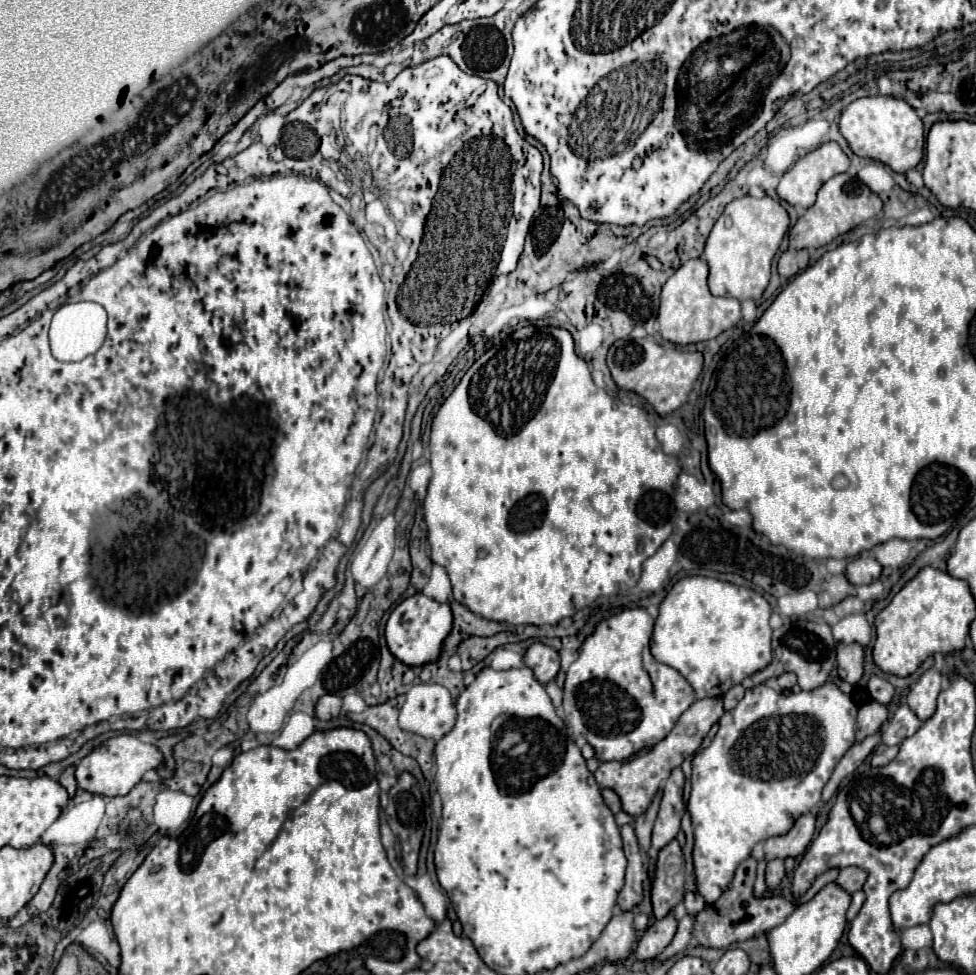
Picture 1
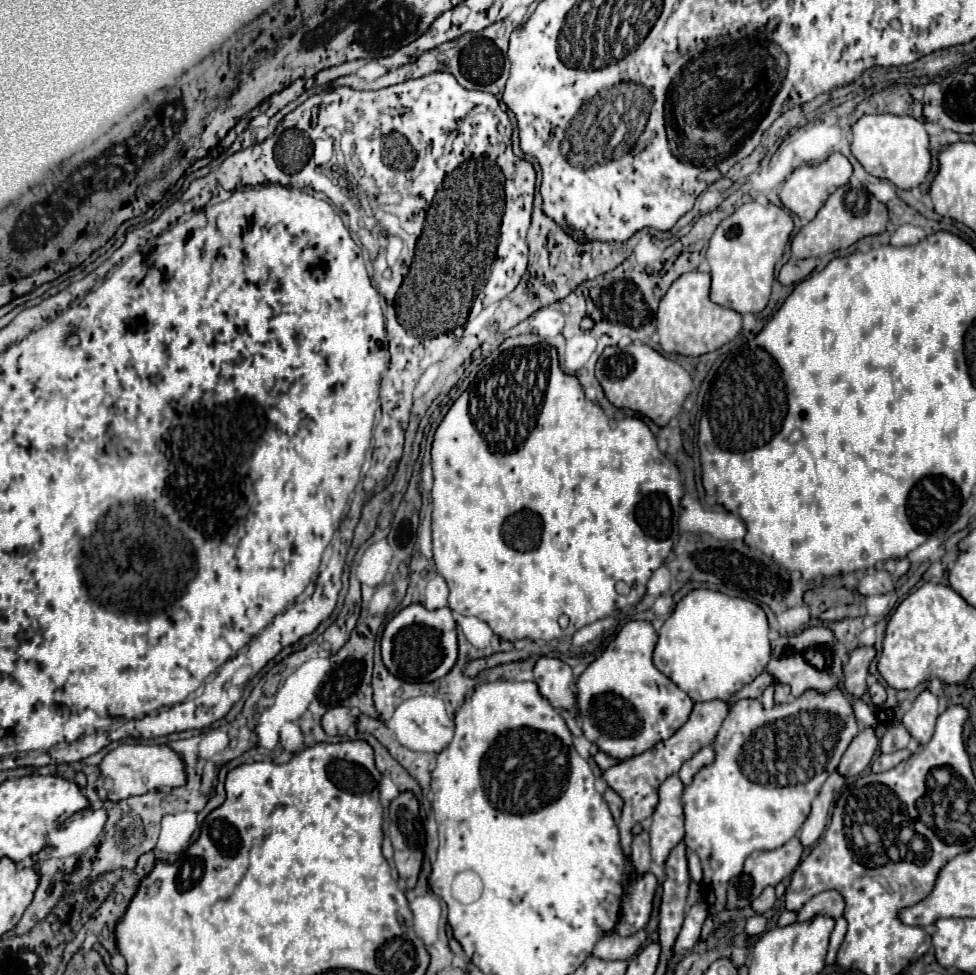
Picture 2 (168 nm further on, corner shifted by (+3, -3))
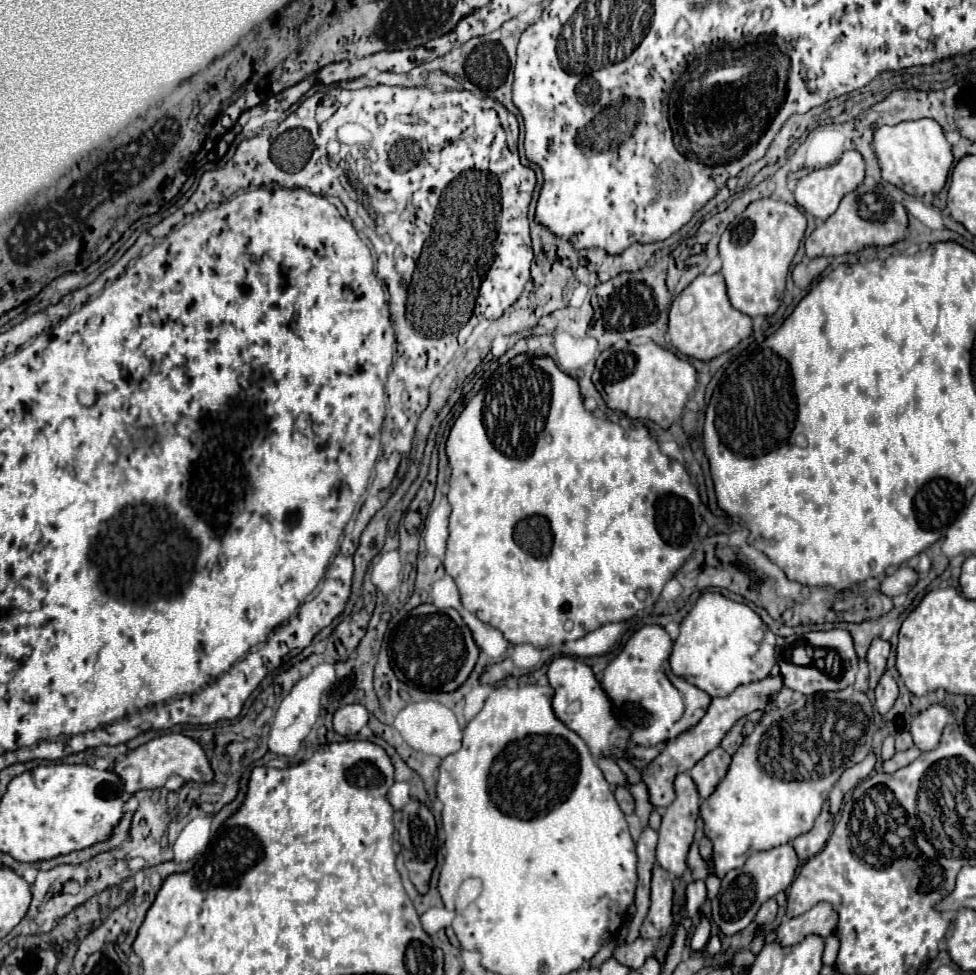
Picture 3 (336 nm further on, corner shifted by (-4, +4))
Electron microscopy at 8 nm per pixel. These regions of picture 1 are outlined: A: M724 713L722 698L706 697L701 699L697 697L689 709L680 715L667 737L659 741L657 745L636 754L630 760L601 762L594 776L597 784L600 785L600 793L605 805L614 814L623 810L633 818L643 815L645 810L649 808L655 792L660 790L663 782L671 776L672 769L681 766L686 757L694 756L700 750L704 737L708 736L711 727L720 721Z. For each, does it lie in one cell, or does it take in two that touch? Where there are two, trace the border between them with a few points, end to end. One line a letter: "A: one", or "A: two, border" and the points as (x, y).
A: two, border (600, 788), (610, 788), (618, 797), (622, 809)

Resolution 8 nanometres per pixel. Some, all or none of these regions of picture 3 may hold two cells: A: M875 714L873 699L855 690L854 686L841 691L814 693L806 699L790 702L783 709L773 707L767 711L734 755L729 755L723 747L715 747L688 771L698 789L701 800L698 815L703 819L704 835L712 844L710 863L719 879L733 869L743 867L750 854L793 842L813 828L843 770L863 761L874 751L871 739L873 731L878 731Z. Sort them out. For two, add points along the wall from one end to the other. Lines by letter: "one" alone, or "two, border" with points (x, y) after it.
A: two, border (732, 756), (726, 772), (720, 781), (701, 801)

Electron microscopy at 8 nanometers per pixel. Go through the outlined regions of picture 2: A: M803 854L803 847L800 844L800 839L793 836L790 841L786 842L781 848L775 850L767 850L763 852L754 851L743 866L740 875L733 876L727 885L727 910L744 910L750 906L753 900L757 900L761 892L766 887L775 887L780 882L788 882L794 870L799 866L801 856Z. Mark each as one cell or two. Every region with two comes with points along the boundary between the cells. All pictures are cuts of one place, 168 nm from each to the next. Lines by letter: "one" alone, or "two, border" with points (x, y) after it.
A: one

